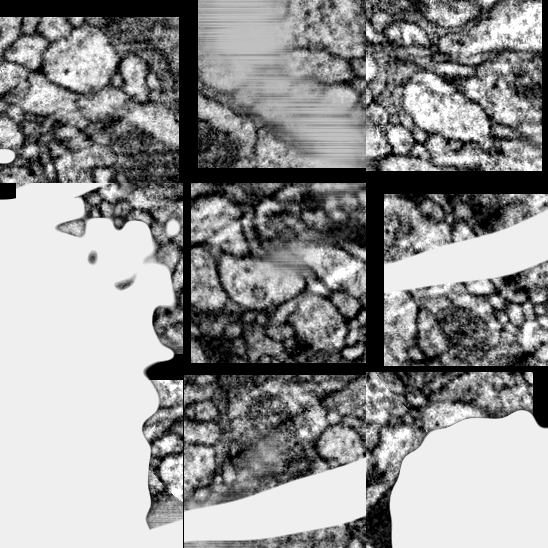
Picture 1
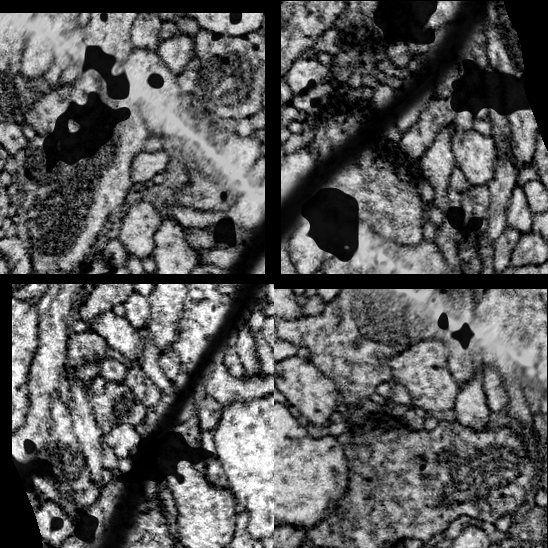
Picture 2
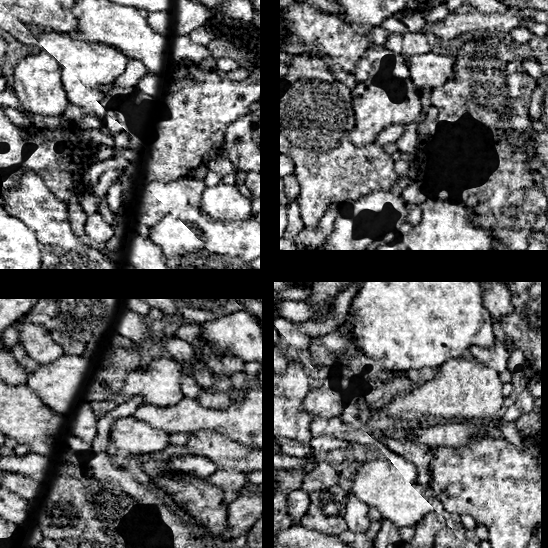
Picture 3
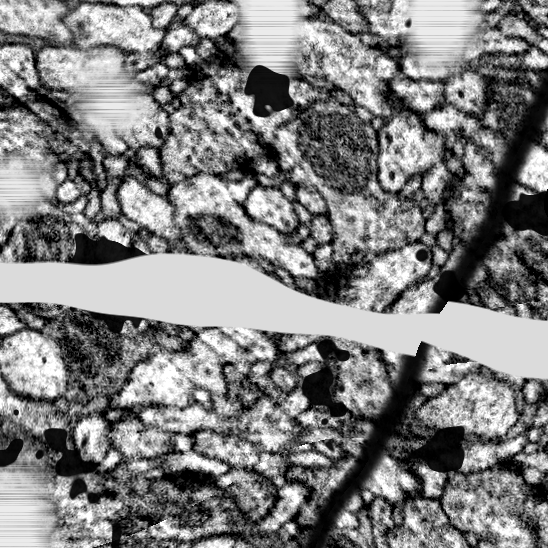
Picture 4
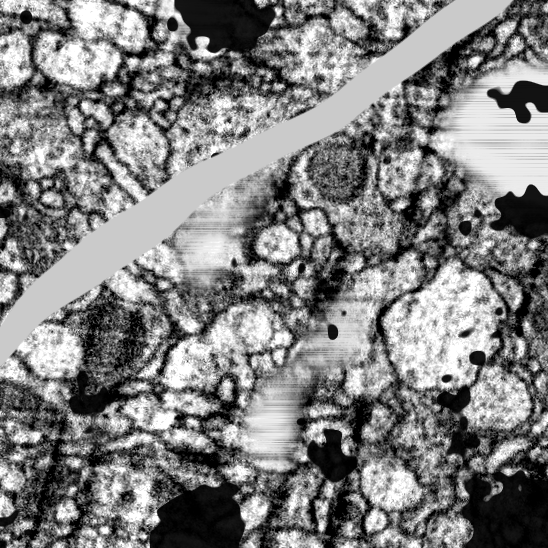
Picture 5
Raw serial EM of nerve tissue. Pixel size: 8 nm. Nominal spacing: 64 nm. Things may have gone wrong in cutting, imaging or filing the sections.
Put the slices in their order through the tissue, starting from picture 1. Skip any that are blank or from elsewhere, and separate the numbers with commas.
1, 2, 3, 4, 5

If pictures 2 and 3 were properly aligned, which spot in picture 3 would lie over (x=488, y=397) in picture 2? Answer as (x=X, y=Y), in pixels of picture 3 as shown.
(x=418, y=51)

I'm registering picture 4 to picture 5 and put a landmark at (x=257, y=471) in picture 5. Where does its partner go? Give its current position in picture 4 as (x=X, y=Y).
(x=283, y=468)

